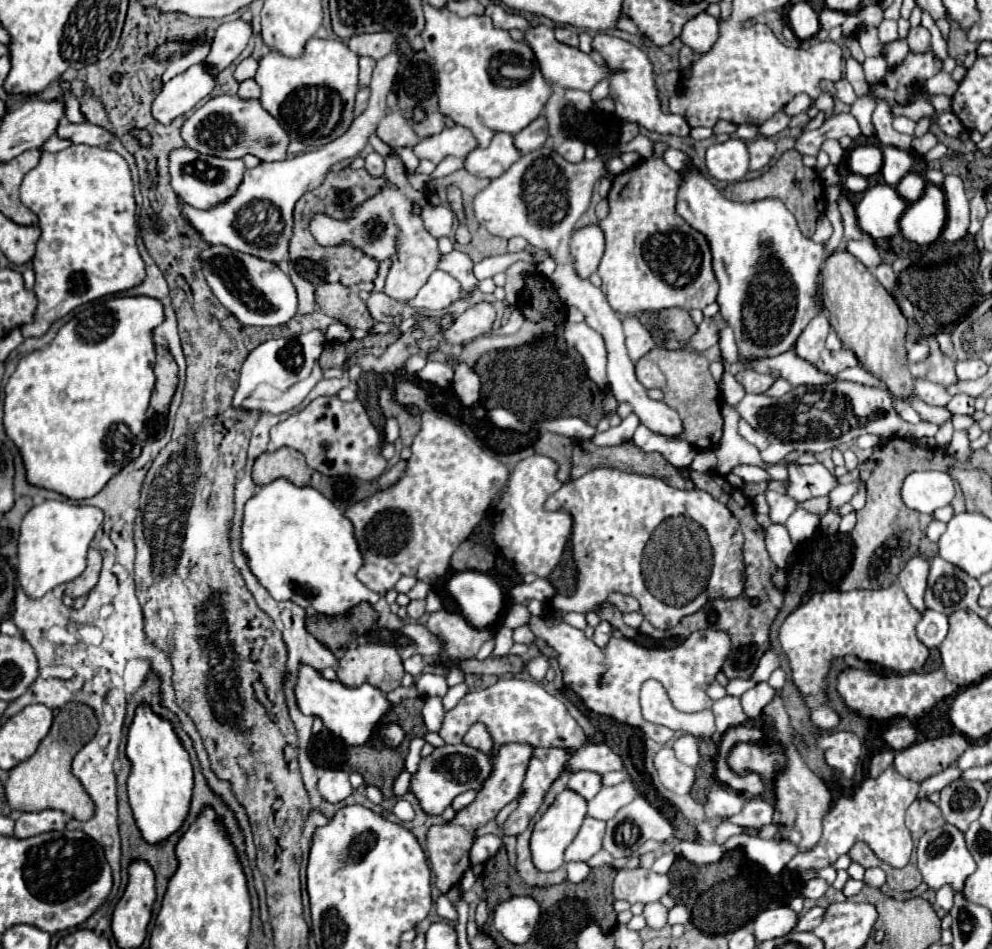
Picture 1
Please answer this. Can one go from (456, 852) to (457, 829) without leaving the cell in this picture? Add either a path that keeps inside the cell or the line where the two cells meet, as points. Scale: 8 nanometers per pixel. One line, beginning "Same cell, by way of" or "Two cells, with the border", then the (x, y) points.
Same cell, by way of (462, 841)

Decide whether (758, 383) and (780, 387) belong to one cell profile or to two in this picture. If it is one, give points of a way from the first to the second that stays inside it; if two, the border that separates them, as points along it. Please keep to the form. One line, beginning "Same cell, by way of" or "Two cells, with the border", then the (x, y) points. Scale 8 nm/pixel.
Two cells, with the border (765, 394), (768, 391), (768, 388), (772, 386), (775, 377)

